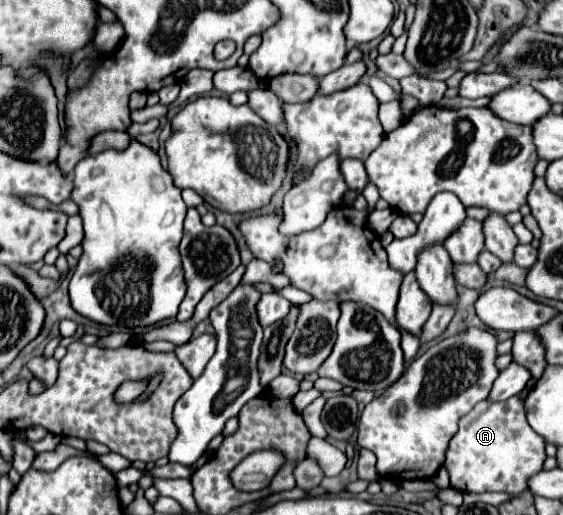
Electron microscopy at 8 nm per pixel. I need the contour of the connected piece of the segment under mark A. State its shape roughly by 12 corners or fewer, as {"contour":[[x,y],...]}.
{"contour":[[523,400],[479,402],[445,466],[461,492],[527,488],[545,440]]}

